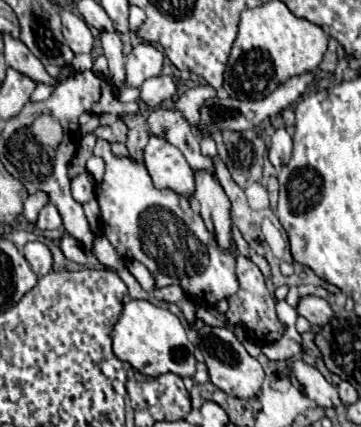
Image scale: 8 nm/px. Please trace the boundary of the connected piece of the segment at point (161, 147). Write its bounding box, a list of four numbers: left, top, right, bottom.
[144,136,192,196]

